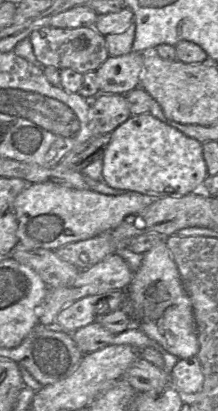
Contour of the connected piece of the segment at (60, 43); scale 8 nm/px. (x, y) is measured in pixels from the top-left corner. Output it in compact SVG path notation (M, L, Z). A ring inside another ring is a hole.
M44 26L29 35L33 52L43 66L70 68L82 74L95 71L110 55L105 36L94 27L56 28Z

